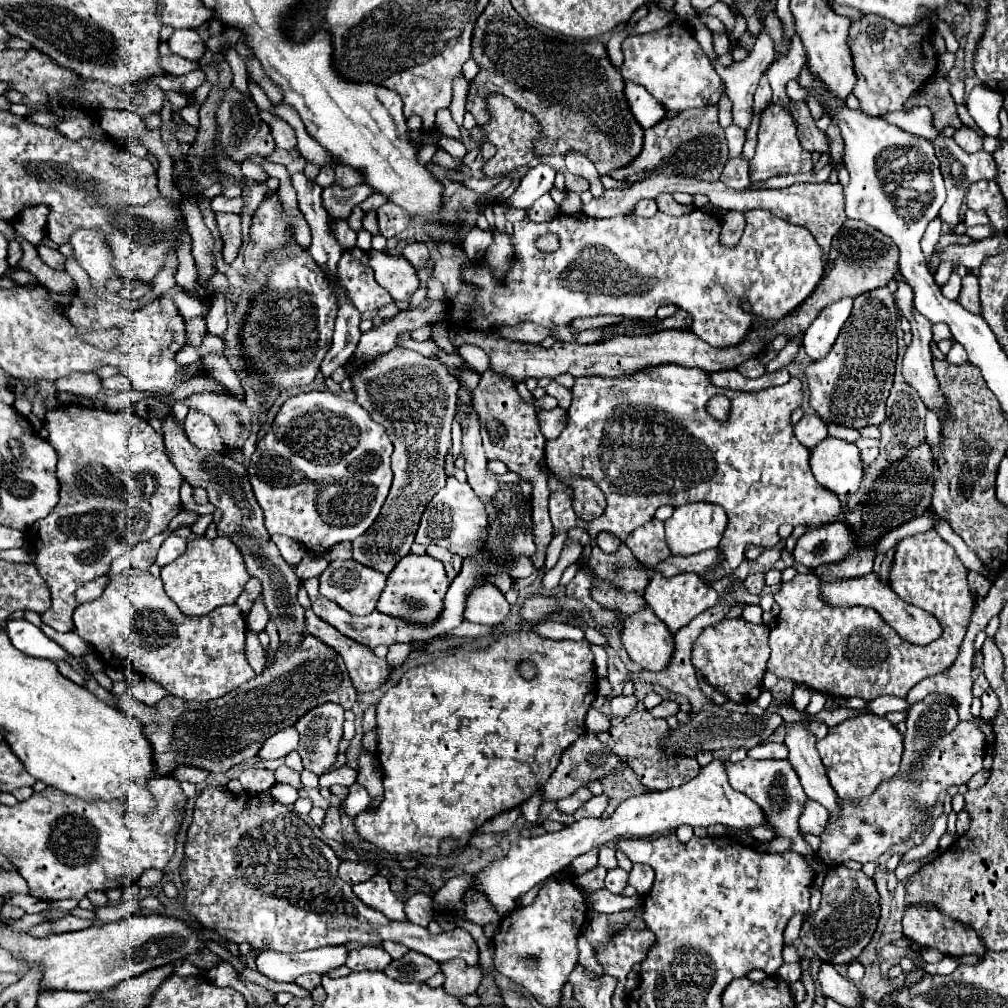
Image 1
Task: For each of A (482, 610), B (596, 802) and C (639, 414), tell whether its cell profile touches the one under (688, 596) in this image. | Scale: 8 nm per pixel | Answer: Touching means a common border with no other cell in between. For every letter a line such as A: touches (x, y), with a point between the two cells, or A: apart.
A: apart
B: apart
C: touches (705, 580)

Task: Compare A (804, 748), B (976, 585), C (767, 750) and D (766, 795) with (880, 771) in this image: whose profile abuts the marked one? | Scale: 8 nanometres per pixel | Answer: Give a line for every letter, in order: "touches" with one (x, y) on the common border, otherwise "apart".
A: touches (825, 770)
B: apart
C: apart
D: apart

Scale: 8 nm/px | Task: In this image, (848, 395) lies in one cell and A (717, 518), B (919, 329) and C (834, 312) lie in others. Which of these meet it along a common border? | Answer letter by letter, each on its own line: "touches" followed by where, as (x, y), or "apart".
A: apart
B: touches (896, 304)
C: touches (837, 334)

